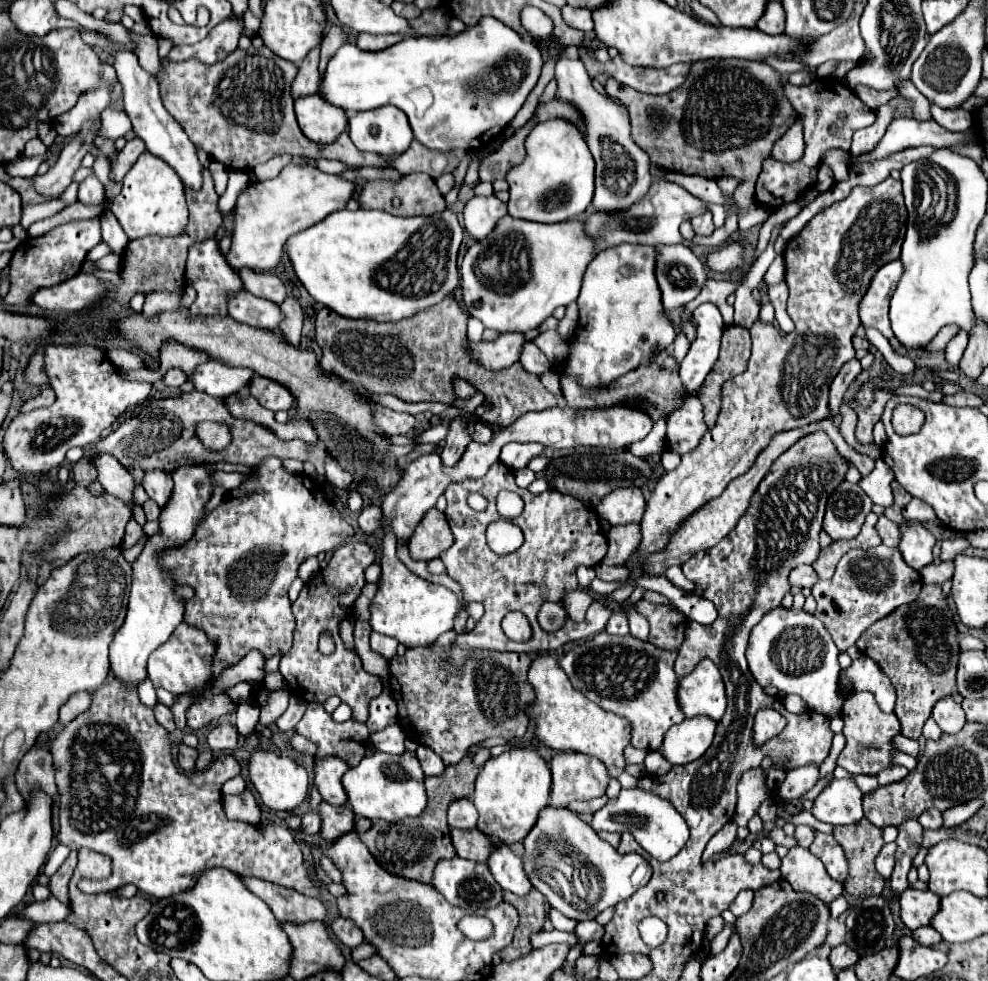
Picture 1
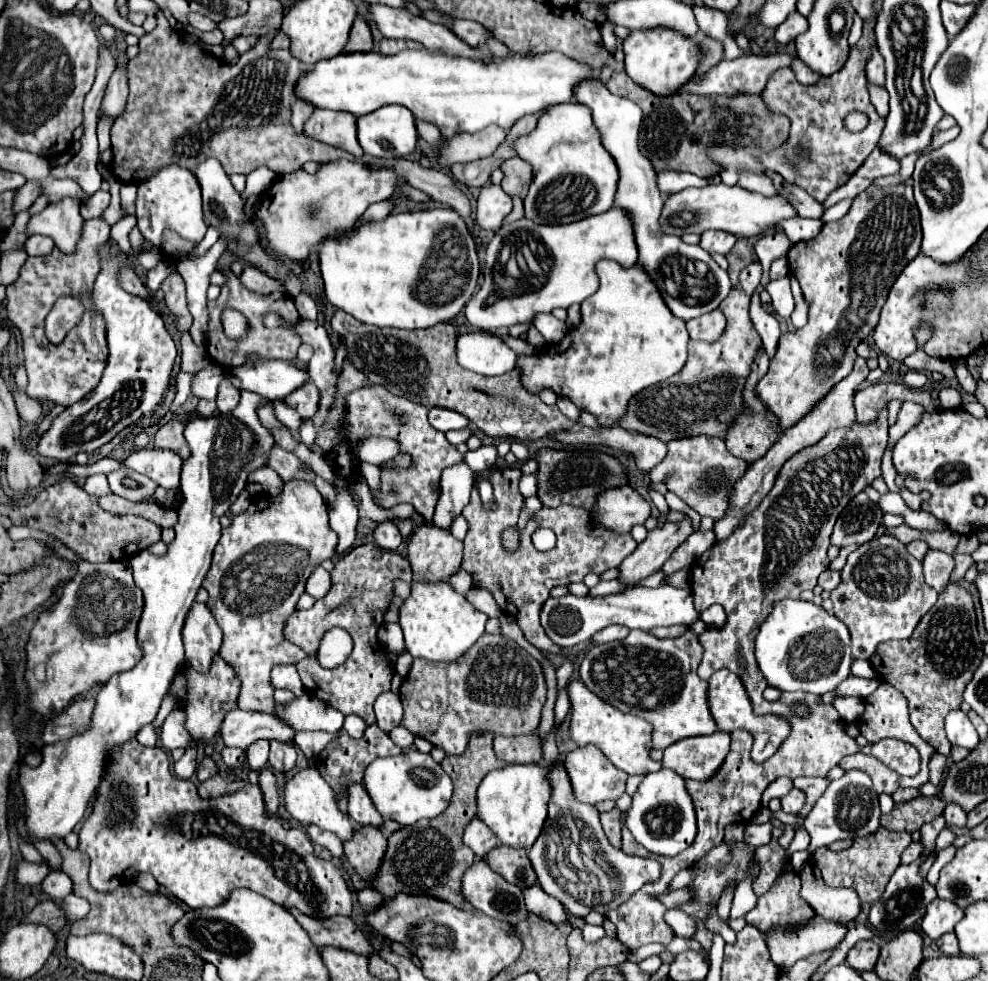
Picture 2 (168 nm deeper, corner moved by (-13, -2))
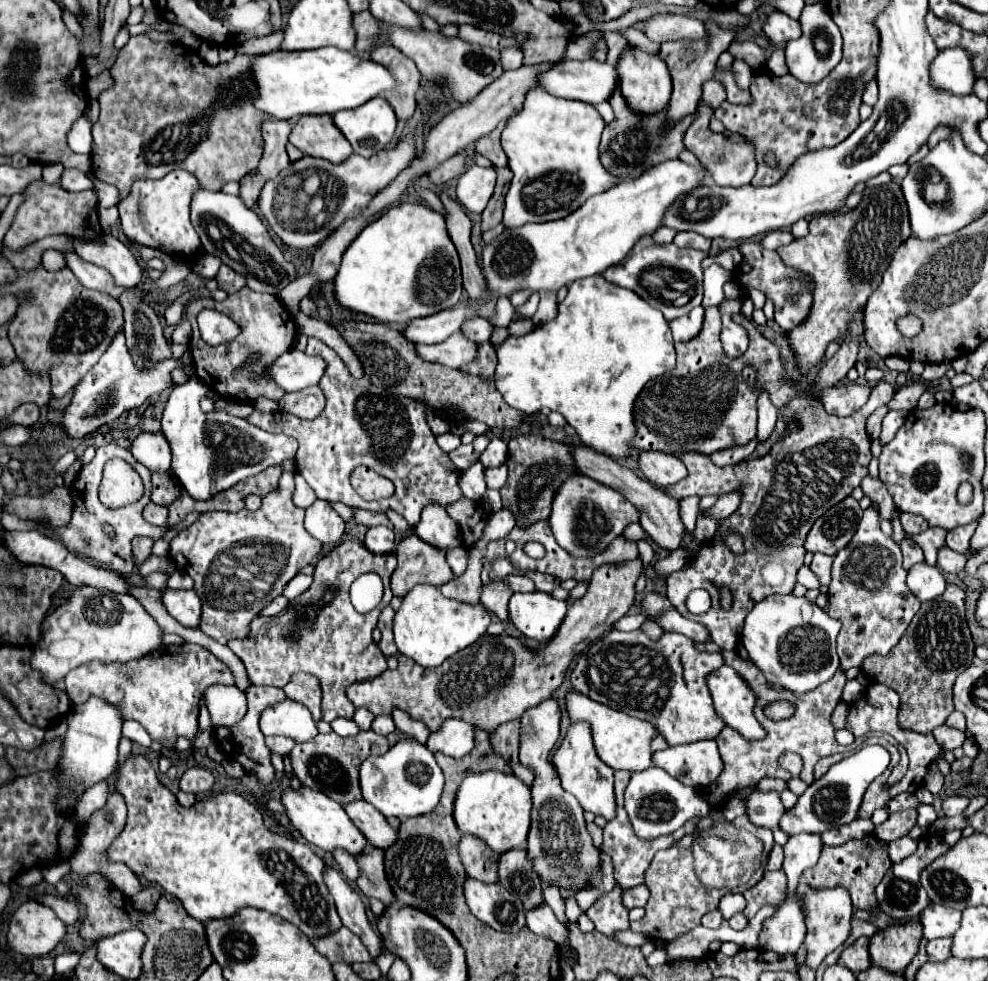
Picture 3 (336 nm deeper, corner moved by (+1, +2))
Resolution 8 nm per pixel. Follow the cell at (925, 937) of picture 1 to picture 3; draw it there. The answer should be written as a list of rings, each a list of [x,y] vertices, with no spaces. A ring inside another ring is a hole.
[[[933,939],[927,943],[927,955],[933,961],[945,961],[951,955],[951,939]]]

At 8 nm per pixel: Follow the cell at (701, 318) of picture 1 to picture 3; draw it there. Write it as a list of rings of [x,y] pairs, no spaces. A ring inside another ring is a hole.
[[[695,307],[693,311],[689,311],[689,315],[683,315],[681,319],[673,319],[669,323],[671,331],[673,331],[673,339],[675,341],[689,341],[689,339],[693,339],[701,331],[703,315],[705,315],[705,309],[703,307]]]

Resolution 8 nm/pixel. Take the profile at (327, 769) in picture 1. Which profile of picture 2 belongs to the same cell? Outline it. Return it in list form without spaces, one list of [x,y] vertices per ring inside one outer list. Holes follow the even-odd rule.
[[[351,787],[349,791],[349,815],[357,825],[371,825],[381,829],[383,817],[371,803],[371,797],[367,795],[365,787]]]

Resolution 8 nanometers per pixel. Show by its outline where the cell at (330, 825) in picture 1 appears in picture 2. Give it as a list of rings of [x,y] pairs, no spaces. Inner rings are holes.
[[[359,827],[355,831],[355,839],[351,843],[345,843],[345,857],[351,863],[351,867],[359,873],[361,879],[371,883],[381,867],[387,839],[383,833],[375,827]]]

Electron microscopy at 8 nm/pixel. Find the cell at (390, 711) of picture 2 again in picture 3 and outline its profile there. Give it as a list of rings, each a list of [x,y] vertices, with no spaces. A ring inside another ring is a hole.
[[[357,709],[353,719],[355,719],[355,723],[359,725],[359,729],[371,729],[371,723],[373,723],[375,715],[369,713],[369,709]]]

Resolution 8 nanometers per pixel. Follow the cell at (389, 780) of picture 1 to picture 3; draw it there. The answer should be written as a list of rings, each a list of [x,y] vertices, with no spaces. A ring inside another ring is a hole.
[[[403,739],[387,753],[365,759],[365,763],[361,763],[359,767],[359,783],[363,799],[367,803],[371,803],[385,817],[399,819],[433,811],[443,793],[443,773],[433,753],[413,739]]]

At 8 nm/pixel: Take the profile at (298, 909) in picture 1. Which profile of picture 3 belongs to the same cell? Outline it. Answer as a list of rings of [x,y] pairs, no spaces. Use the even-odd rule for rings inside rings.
[[[339,927],[337,931],[311,939],[313,947],[331,963],[345,961],[345,963],[359,963],[359,961],[371,961],[369,951],[361,943],[357,935],[353,935],[347,927]]]

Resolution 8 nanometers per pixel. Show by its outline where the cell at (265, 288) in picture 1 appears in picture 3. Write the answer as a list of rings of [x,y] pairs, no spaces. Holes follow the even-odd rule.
[[[221,265],[221,269],[219,269],[219,273],[217,273],[215,279],[219,283],[219,289],[223,289],[225,293],[237,293],[237,291],[241,291],[247,285],[245,283],[245,277],[243,275],[237,275],[227,265]]]

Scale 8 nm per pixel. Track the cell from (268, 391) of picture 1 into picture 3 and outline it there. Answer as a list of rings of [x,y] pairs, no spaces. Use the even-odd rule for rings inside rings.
[[[317,385],[305,387],[295,393],[287,393],[279,401],[281,411],[297,415],[301,419],[315,419],[325,407],[325,397]]]

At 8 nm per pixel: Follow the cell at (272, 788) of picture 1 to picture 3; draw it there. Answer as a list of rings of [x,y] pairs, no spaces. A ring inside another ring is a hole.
[[[301,785],[299,789],[287,787],[281,795],[281,803],[283,803],[285,815],[289,817],[293,827],[299,829],[301,835],[311,845],[317,845],[323,851],[331,851],[335,847],[341,847],[341,849],[347,849],[351,855],[359,855],[367,847],[365,835],[351,823],[351,819],[347,817],[343,805],[335,803],[325,793],[321,793],[317,789],[311,789],[311,787],[305,787],[305,785]]]

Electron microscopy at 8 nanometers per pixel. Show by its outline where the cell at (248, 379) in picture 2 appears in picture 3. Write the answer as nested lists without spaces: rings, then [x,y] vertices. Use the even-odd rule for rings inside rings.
[[[289,349],[285,355],[279,355],[269,367],[265,367],[263,375],[277,381],[277,387],[283,391],[301,391],[309,385],[317,385],[323,371],[325,363],[321,357],[311,357],[297,349]]]

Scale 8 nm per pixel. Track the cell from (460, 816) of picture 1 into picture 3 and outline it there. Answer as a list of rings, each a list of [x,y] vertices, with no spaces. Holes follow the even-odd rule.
[[[463,835],[459,841],[459,855],[469,877],[485,883],[497,881],[497,855],[489,851],[483,839],[477,839],[475,835]]]

